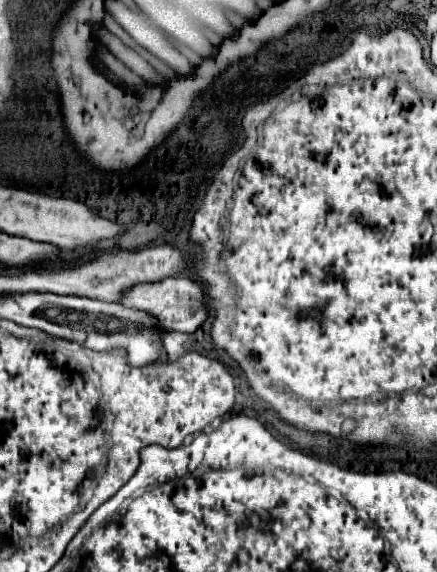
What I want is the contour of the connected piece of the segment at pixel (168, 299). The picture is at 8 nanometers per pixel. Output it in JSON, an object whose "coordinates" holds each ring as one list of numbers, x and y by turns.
{"coordinates":[[168,276,158,282,144,282,128,288,122,294,122,300,118,300,122,306,142,310,156,318,156,324,160,330,166,332,194,332,204,320,206,320,206,306,204,306,204,288,190,280,190,278,178,278]]}

